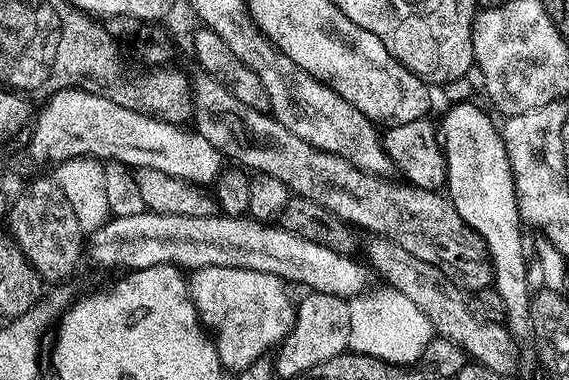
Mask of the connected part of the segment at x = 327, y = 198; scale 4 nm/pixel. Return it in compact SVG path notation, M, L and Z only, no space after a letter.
M201 71L195 73L196 75L193 74L192 77L192 125L198 134L212 143L212 147L221 153L223 158L231 157L234 160L231 162L235 166L247 171L276 175L280 183L290 188L291 194L319 204L350 227L360 225L364 229L372 229L370 231L373 234L384 237L388 241L400 243L404 251L412 251L416 259L424 259L424 263L432 263L440 271L444 271L448 279L452 279L467 291L491 288L494 267L491 264L490 252L486 249L484 239L460 217L449 196L432 189L417 189L409 183L397 185L394 181L386 181L390 179L385 176L365 173L363 169L358 169L342 157L332 155L328 151L320 151L304 143L300 135L292 135L292 131L288 131L288 127L281 125L270 113L252 111L252 107L240 103L240 99L236 99L232 91L228 91L220 82L212 79L212 75Z

